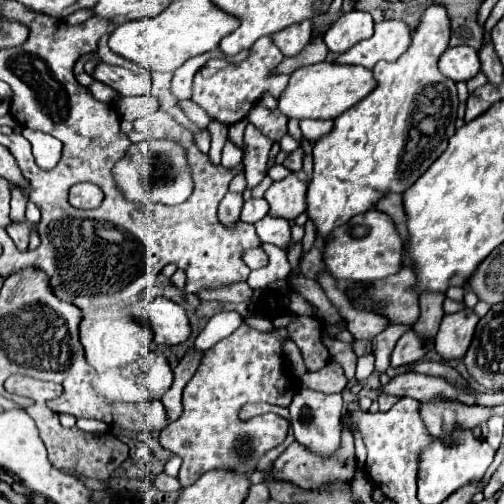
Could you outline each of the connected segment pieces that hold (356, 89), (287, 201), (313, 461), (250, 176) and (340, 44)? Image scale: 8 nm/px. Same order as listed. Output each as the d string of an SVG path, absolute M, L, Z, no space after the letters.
M315 63L299 67L291 73L285 93L279 97L279 111L295 119L335 119L343 111L351 109L355 103L365 99L377 81L373 73L361 65L339 65L339 63Z
M291 173L281 181L275 181L265 193L265 201L269 203L269 215L281 217L287 221L297 219L307 205L305 189L307 189L307 183L299 181L295 173Z
M343 427L341 449L337 451L337 455L333 455L333 457L329 457L329 459L321 459L321 457L309 453L309 449L305 449L303 445L293 443L293 445L287 447L287 451L273 463L271 479L285 481L285 483L293 483L293 485L297 485L297 487L301 487L301 489L313 491L313 489L319 489L319 487L327 487L329 483L335 483L335 481L341 481L341 483L351 481L355 469L357 469L357 459L355 459L353 435L351 435L351 431L349 431L347 427Z
M247 123L245 127L245 153L243 153L243 165L245 165L245 179L247 189L253 189L261 183L261 179L267 175L267 161L273 141L265 137L255 125Z
M351 11L351 13L343 13L337 19L335 27L331 27L323 39L329 51L345 53L355 43L369 39L371 35L373 35L373 17L365 11Z

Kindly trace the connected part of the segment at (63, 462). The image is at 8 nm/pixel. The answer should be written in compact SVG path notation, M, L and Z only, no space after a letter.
M35 403L33 407L27 407L27 413L33 417L33 421L37 423L39 429L39 437L43 439L47 453L49 453L49 461L53 467L57 469L73 469L85 477L93 477L93 479L109 479L113 475L113 471L127 459L129 449L123 441L119 441L115 435L111 433L85 433L79 427L71 427L65 429L61 427L57 413L49 411L45 407L45 403Z

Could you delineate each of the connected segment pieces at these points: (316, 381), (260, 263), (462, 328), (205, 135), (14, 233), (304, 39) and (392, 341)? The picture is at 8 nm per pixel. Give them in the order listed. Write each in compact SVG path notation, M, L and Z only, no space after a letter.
M329 361L327 367L321 371L305 373L301 377L301 385L321 393L341 393L347 385L347 377L343 373L343 367L337 361Z
M253 247L253 249L245 251L243 259L249 269L259 269L259 267L265 267L268 264L267 253L261 247Z
M463 309L451 315L443 315L439 333L433 339L435 351L441 355L441 359L461 359L465 351L471 345L475 327L479 323L479 317L473 309Z
M202 129L201 131L195 133L194 136L195 144L197 145L197 147L199 147L199 150L204 154L208 154L211 144L211 137L208 129Z
M21 221L21 223L9 223L5 227L7 235L13 239L13 243L17 245L19 251L25 251L27 249L27 243L29 243L29 233L31 233L31 223L29 221Z
M301 21L295 23L293 27L277 31L271 39L285 57L293 57L299 55L303 47L309 43L309 35L311 35L311 21Z
M394 325L390 326L373 339L373 352L375 354L375 370L381 373L380 382L382 385L390 381L390 377L386 374L386 370L390 364L390 356L403 333L413 327L410 325Z

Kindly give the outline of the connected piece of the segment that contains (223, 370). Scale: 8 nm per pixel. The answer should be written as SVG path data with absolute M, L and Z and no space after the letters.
M243 323L229 337L221 339L203 353L197 373L183 391L183 415L175 423L167 425L159 435L161 447L177 453L183 459L179 471L179 481L183 487L193 485L205 471L217 467L253 473L259 457L283 443L289 429L289 423L283 417L267 413L241 421L237 415L243 403L263 401L289 407L293 401L293 395L299 391L300 385L284 367L283 341L286 339L290 339L287 329L261 333Z

